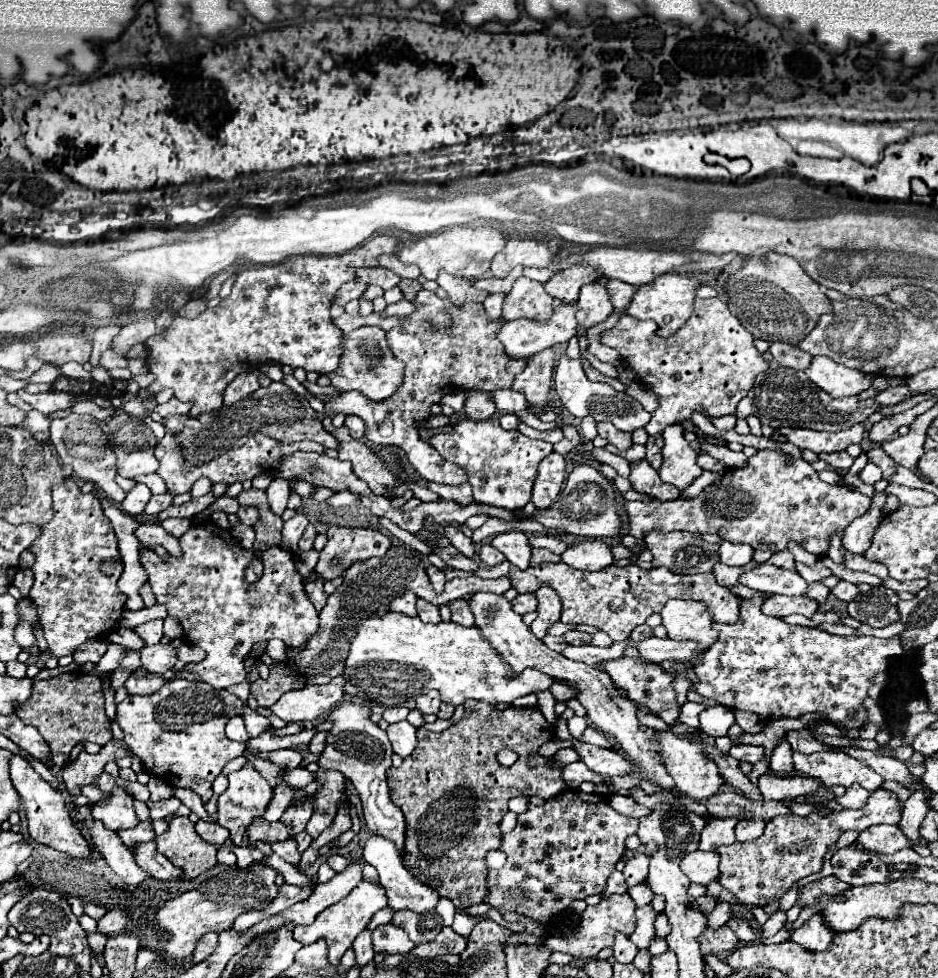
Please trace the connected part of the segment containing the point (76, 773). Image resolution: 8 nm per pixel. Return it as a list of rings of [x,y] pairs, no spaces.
[[[114,740],[104,746],[98,754],[88,754],[82,752],[76,762],[72,762],[70,766],[66,766],[62,770],[62,780],[64,780],[64,788],[70,796],[78,796],[80,788],[86,784],[94,784],[94,780],[98,778],[98,774],[102,774],[102,768],[106,762],[128,754],[128,748],[124,744],[116,744]]]

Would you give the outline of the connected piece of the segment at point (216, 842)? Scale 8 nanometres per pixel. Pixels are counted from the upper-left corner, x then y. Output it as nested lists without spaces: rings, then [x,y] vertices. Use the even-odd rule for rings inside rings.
[[[200,820],[196,824],[196,832],[198,832],[198,836],[204,842],[208,842],[212,846],[222,846],[228,840],[228,832],[224,828],[220,828],[216,822],[204,822],[204,820]]]

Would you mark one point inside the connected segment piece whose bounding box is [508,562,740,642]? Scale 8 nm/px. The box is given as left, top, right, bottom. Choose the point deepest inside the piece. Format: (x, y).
(616, 600)

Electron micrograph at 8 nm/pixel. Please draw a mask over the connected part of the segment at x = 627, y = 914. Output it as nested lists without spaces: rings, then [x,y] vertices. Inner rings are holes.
[[[610,894],[606,898],[600,900],[600,904],[596,906],[588,906],[584,912],[582,912],[582,920],[580,920],[580,930],[576,930],[574,934],[568,934],[568,936],[552,936],[552,938],[546,938],[546,946],[550,950],[558,950],[558,952],[566,952],[566,954],[572,954],[576,958],[584,958],[584,960],[590,960],[590,958],[596,958],[596,954],[602,950],[602,948],[612,948],[614,944],[614,936],[618,932],[630,936],[636,928],[636,916],[634,916],[634,900],[628,896],[628,894]]]

